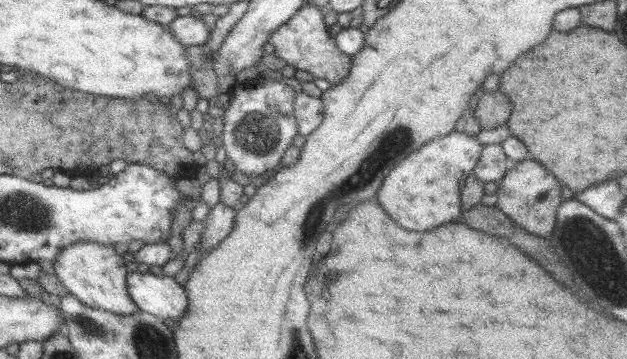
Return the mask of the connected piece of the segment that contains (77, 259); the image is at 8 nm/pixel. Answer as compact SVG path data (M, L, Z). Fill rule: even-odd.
M79 241L63 247L53 264L54 274L78 299L89 306L96 306L117 314L132 315L140 308L131 298L128 289L125 258L113 245L93 241Z

